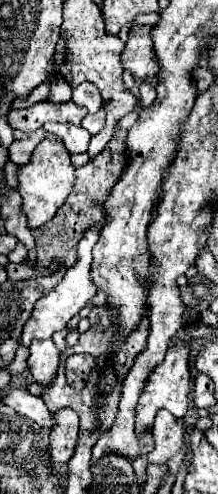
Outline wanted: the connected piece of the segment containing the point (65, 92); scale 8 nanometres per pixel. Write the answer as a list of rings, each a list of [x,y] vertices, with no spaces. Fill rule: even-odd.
[[[62,78],[52,81],[48,100],[54,103],[62,103],[72,99],[73,89]]]

